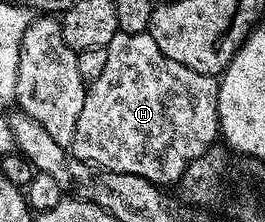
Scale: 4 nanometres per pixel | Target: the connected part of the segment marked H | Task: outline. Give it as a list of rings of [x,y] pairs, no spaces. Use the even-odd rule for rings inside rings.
[[[148,31],[141,34],[117,32],[111,43],[105,46],[103,56],[105,62],[97,78],[88,82],[83,111],[79,111],[79,123],[75,123],[75,139],[71,146],[73,156],[89,165],[96,165],[98,169],[139,175],[158,187],[176,186],[187,166],[206,152],[213,140],[218,140],[218,78],[191,71],[191,67],[183,67],[183,63],[167,59]]]

